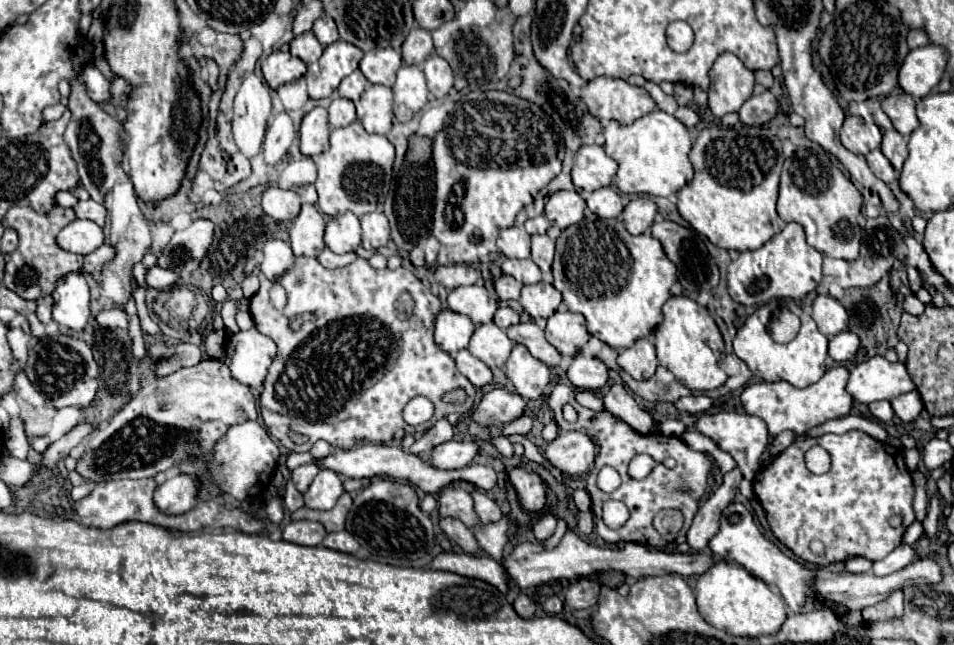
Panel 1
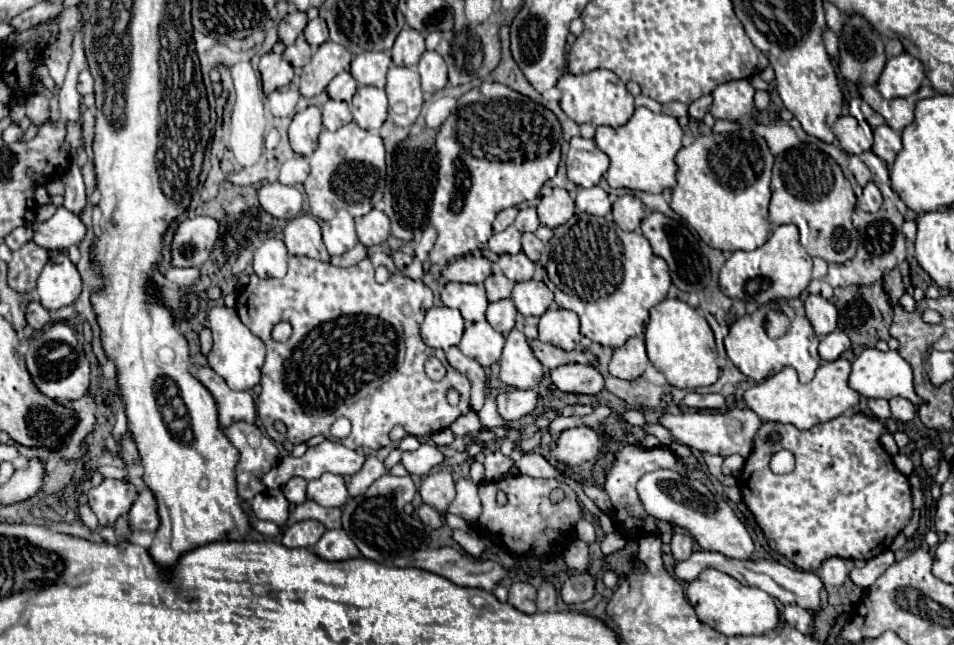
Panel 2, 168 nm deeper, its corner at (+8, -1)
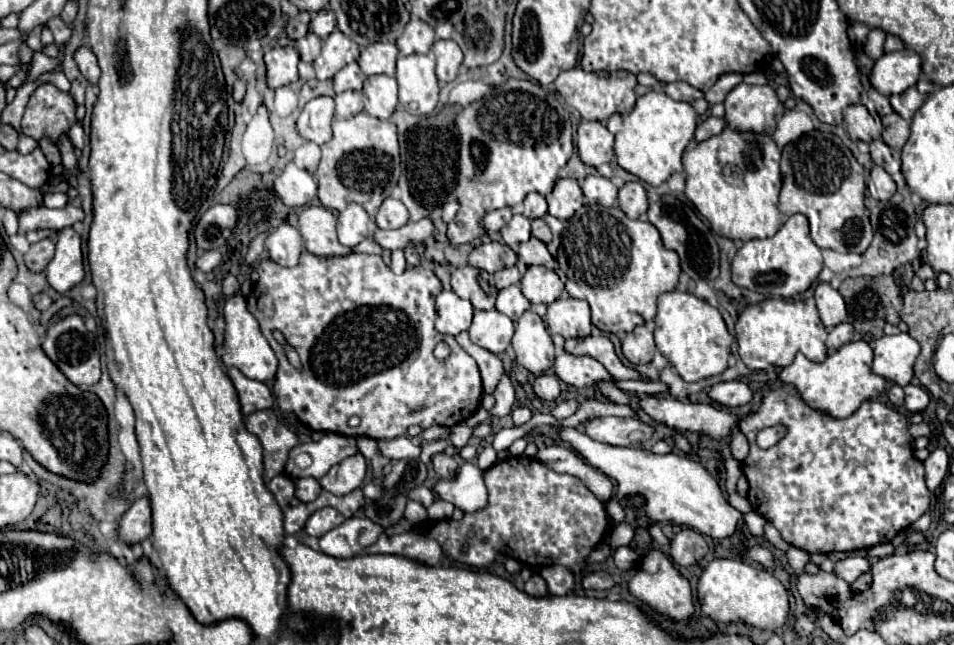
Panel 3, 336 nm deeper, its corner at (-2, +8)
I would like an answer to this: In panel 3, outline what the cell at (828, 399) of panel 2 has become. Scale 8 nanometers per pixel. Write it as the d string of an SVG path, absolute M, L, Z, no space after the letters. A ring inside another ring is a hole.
M853 341L833 351L823 363L809 361L803 353L797 353L793 363L779 373L779 381L793 385L801 399L815 411L833 419L845 419L853 415L867 399L875 399L885 391L885 379L871 373L873 351L865 341Z

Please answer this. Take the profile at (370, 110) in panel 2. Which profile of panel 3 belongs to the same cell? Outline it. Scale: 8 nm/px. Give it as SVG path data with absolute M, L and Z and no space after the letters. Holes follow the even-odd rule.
M371 75L363 83L365 111L377 119L389 119L397 107L397 83L389 75Z

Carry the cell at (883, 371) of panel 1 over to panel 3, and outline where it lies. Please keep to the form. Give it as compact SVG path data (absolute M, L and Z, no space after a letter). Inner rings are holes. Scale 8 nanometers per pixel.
M899 333L893 337L883 335L873 345L873 365L871 371L885 381L893 381L901 387L909 385L913 379L913 365L919 355L919 343L909 333Z

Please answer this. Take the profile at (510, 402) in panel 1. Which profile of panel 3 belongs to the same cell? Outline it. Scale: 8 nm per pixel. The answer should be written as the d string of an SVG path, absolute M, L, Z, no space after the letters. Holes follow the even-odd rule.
M539 375L537 381L533 383L533 391L541 401L555 401L561 393L559 389L559 379L555 375Z

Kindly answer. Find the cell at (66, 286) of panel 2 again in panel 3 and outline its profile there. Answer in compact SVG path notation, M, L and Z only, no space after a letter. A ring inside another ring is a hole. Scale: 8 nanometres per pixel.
M69 227L59 233L55 257L47 267L49 285L65 295L73 287L77 287L85 277L83 269L83 253L81 253L81 237Z

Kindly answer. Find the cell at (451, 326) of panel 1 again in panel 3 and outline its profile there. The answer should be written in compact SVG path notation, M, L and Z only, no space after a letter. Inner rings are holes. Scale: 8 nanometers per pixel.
M441 291L435 299L437 319L435 329L443 335L459 335L467 331L473 317L473 307L465 299L459 299L453 291Z

